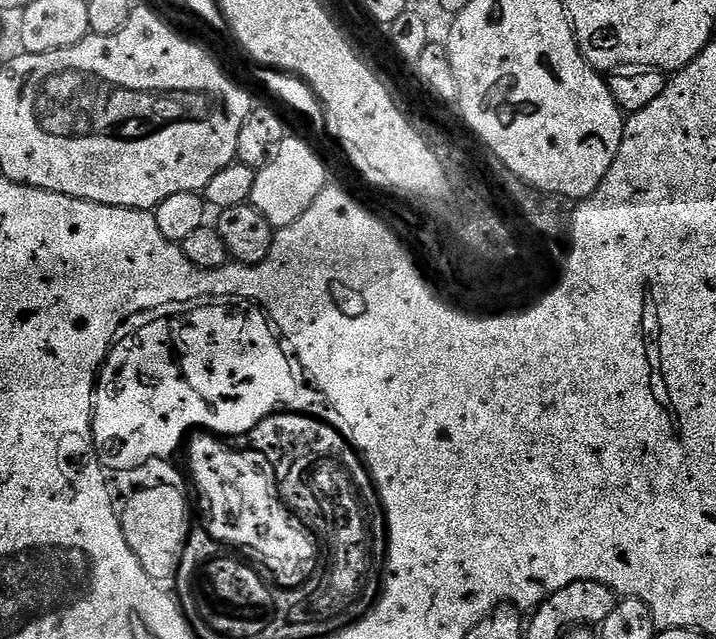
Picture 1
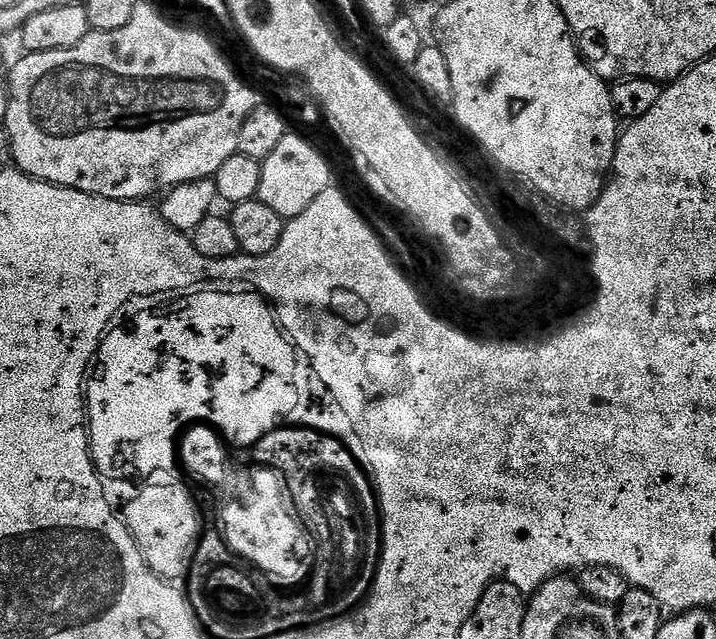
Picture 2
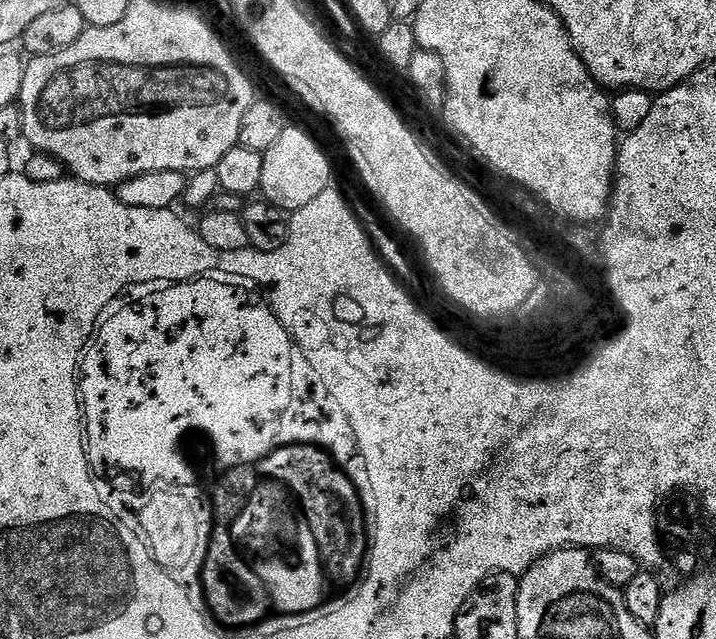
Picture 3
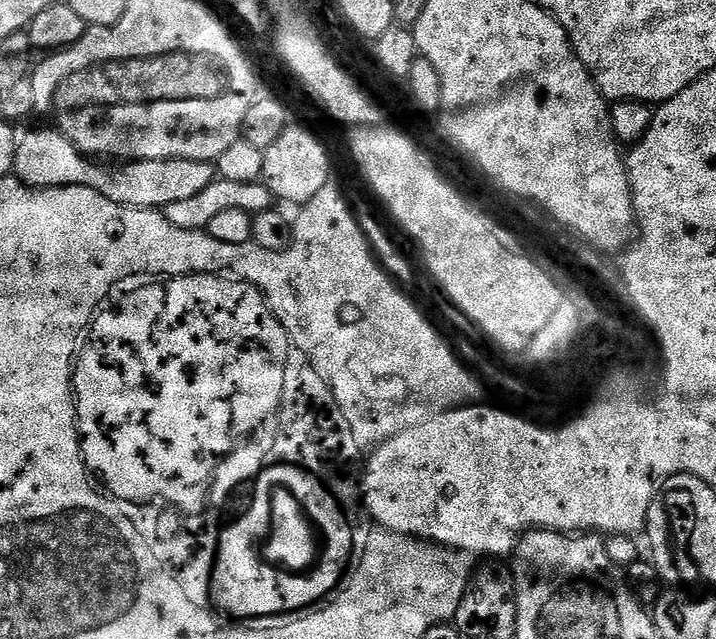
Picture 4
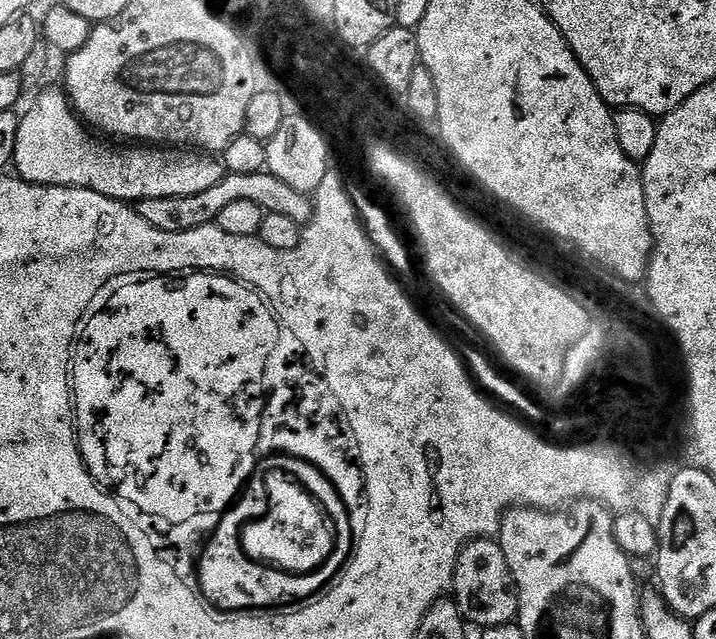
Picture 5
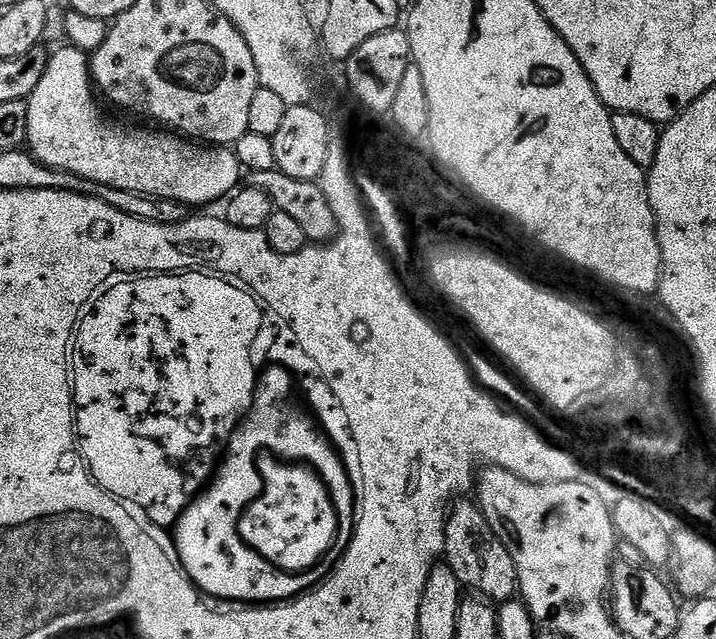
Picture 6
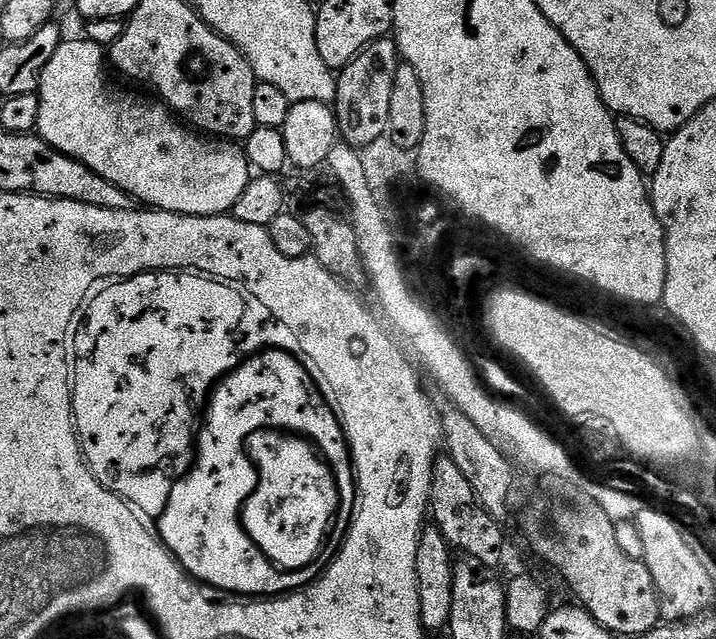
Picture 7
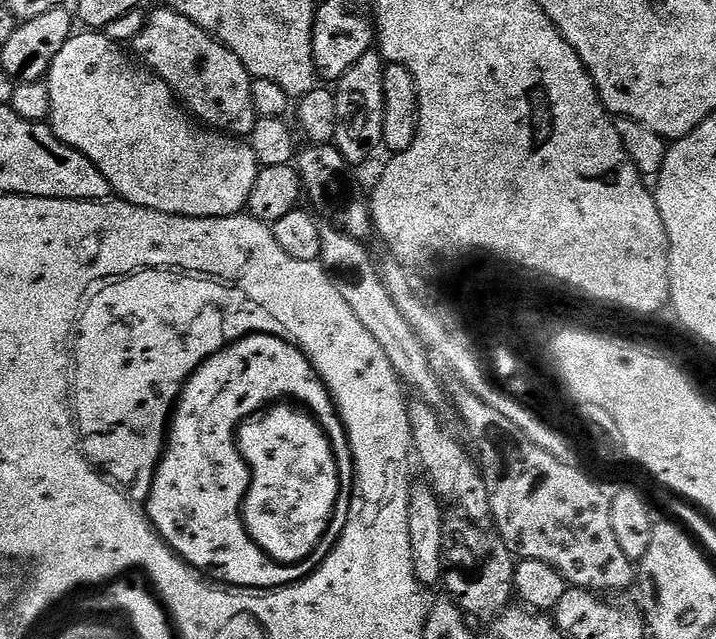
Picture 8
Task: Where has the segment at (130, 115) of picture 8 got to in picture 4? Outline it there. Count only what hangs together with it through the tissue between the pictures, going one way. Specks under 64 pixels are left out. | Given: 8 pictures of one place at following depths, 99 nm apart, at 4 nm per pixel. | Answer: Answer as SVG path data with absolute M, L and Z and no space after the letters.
M55 127L40 128L37 132L28 132L19 137L16 145L16 179L29 184L31 188L69 188L82 186L102 194L102 198L110 198L110 202L124 204L127 208L154 208L164 209L170 202L179 202L206 190L212 180L217 179L218 173L207 160L134 160L119 165L120 169L108 162L97 162L84 153L78 151L69 140Z

